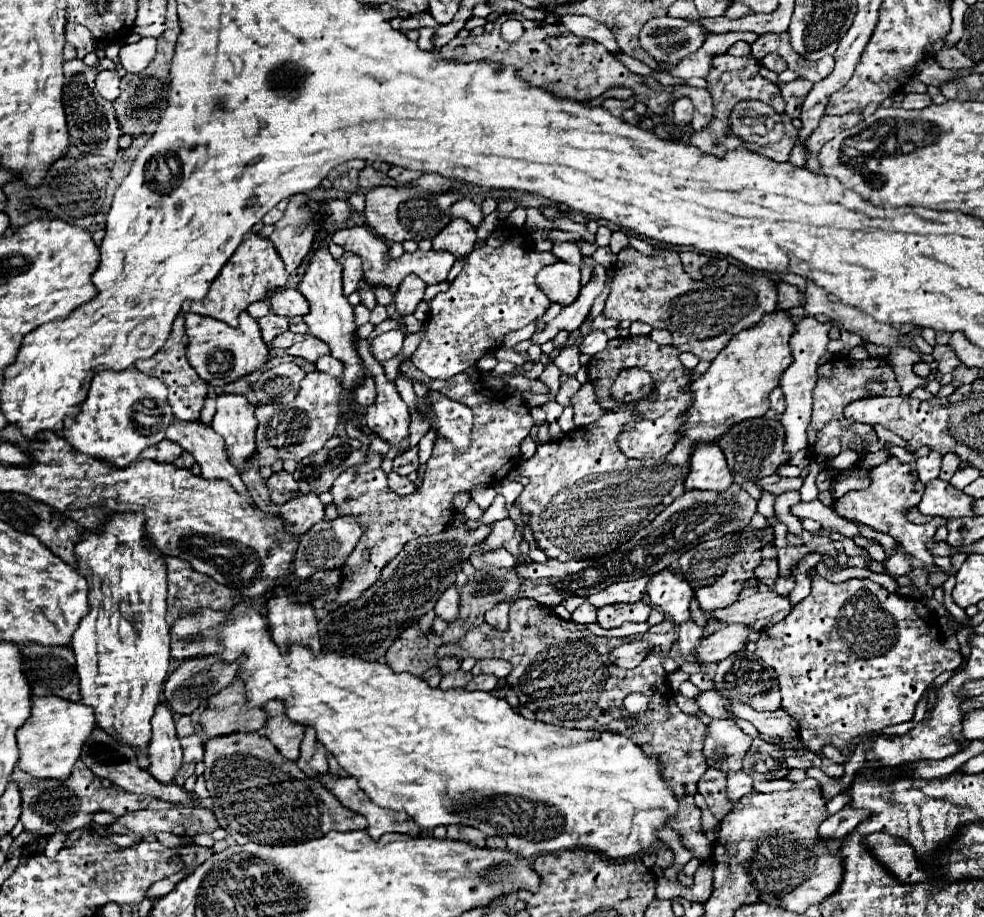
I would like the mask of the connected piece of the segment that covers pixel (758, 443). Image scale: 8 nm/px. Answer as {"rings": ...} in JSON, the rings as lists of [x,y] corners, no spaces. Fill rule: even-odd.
{"rings":[[[758,417],[728,427],[728,431],[718,439],[718,445],[726,455],[728,469],[732,471],[734,481],[742,485],[744,481],[760,481],[766,475],[774,475],[774,467],[778,467],[778,463],[786,459],[786,455],[782,455],[782,439],[784,431],[778,419],[768,421],[764,417]]]}

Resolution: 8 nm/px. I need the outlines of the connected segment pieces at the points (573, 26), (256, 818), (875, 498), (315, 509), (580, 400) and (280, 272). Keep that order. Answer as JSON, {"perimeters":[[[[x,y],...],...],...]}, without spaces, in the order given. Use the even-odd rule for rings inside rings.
{"perimeters":[[[[562,15],[560,23],[574,33],[576,37],[586,37],[586,39],[594,39],[596,43],[604,45],[608,51],[618,53],[618,45],[614,43],[614,35],[610,35],[610,29],[602,27],[602,23],[594,23],[582,15]]],[[[306,727],[306,735],[300,749],[298,765],[296,761],[286,759],[268,737],[252,731],[252,733],[230,733],[220,735],[206,741],[206,755],[204,755],[204,779],[210,795],[218,801],[214,801],[214,815],[220,823],[220,827],[236,839],[238,845],[246,845],[248,841],[260,843],[260,845],[284,845],[284,843],[298,843],[302,839],[318,839],[324,837],[330,831],[354,831],[354,829],[366,829],[366,819],[348,807],[344,807],[336,795],[332,795],[330,789],[326,789],[316,777],[318,773],[328,771],[328,751],[320,745],[316,739],[316,731],[312,727]]],[[[888,459],[888,463],[882,463],[878,467],[874,467],[870,471],[870,487],[866,491],[860,491],[860,493],[846,493],[842,495],[840,499],[836,499],[834,503],[834,511],[846,519],[854,519],[874,531],[880,531],[880,533],[888,533],[892,535],[906,553],[918,557],[926,567],[934,567],[934,559],[932,555],[926,551],[924,543],[930,541],[934,537],[937,528],[940,525],[946,525],[946,519],[942,517],[935,517],[929,522],[922,525],[914,525],[906,519],[906,513],[908,509],[916,507],[918,505],[918,499],[920,499],[920,493],[924,491],[924,485],[920,481],[912,481],[910,477],[910,467],[908,465],[902,465],[898,459]]],[[[298,493],[290,501],[280,505],[280,515],[290,523],[290,531],[306,533],[314,523],[324,517],[324,503],[316,493]]],[[[588,381],[580,387],[580,391],[572,397],[572,409],[574,409],[574,425],[584,427],[588,423],[594,423],[598,417],[606,413],[602,405],[596,401],[594,385]]],[[[250,231],[250,233],[246,233],[238,251],[230,257],[230,263],[226,263],[226,267],[222,267],[222,271],[218,273],[218,279],[214,279],[206,297],[198,303],[184,303],[182,313],[192,311],[198,315],[208,315],[208,317],[228,323],[230,327],[236,327],[240,311],[244,311],[252,301],[266,299],[268,297],[266,293],[274,291],[276,287],[282,287],[286,283],[286,279],[288,279],[288,273],[284,269],[280,255],[274,249],[274,243],[270,243],[268,237],[262,237],[254,231]]]]}

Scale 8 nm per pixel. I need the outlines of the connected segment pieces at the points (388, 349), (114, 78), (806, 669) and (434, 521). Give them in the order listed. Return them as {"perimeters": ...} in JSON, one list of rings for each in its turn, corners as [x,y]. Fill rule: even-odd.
{"perimeters":[[[[382,333],[376,339],[372,339],[370,349],[374,353],[374,357],[384,363],[388,359],[394,359],[400,351],[402,351],[402,341],[404,341],[404,333]]],[[[100,71],[96,77],[96,89],[108,101],[114,101],[120,95],[118,85],[120,85],[120,77],[116,71]]],[[[812,569],[808,577],[812,581],[810,595],[800,601],[790,615],[760,633],[756,655],[776,671],[782,707],[800,721],[806,733],[806,747],[822,757],[822,747],[834,745],[850,759],[852,739],[910,721],[926,687],[940,673],[954,671],[962,659],[960,653],[942,647],[938,619],[922,599],[890,593],[870,579],[830,583],[816,569]]],[[[408,361],[408,365],[400,365],[400,371],[406,373],[408,379],[420,381],[428,389],[442,391],[444,395],[450,395],[450,399],[458,399],[460,403],[466,403],[472,409],[474,413],[472,447],[466,455],[454,455],[454,449],[450,443],[446,443],[444,439],[436,439],[432,457],[428,459],[422,475],[424,477],[422,485],[412,495],[404,495],[404,497],[388,489],[386,473],[380,469],[382,457],[378,453],[370,453],[370,461],[358,467],[350,467],[342,475],[338,475],[338,479],[330,489],[330,493],[334,495],[334,505],[338,513],[354,515],[354,517],[370,515],[370,519],[374,521],[374,535],[362,535],[360,543],[342,565],[340,595],[336,603],[332,603],[332,607],[328,607],[326,611],[332,611],[334,607],[350,599],[356,599],[358,593],[362,593],[366,587],[370,587],[370,583],[378,579],[382,567],[394,555],[398,555],[408,541],[422,535],[434,535],[444,531],[456,515],[456,509],[452,505],[452,499],[456,493],[470,491],[476,485],[496,485],[508,475],[508,471],[516,469],[520,461],[520,443],[534,425],[530,413],[526,411],[528,407],[522,399],[516,399],[510,393],[484,387],[482,373],[478,371],[476,365],[446,381],[430,379],[420,369],[416,369],[412,361]]]]}

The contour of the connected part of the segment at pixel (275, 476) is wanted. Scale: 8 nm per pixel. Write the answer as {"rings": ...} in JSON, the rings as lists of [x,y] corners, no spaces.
{"rings":[[[278,471],[278,473],[272,473],[272,477],[266,481],[268,489],[288,489],[288,491],[296,491],[298,489],[298,483],[296,479],[288,473],[288,471]]]}

